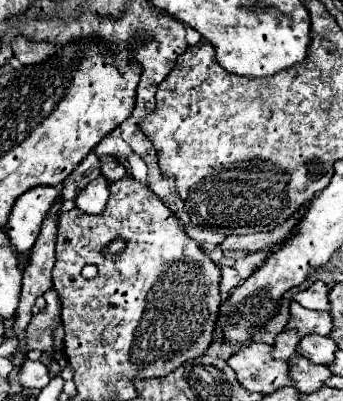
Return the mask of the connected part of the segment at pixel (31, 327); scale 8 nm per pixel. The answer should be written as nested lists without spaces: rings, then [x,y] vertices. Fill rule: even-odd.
[[[50,288],[44,294],[44,298],[46,298],[46,308],[40,310],[28,324],[28,346],[24,348],[24,352],[36,348],[36,350],[56,356],[58,350],[54,348],[54,332],[62,324],[62,320],[60,320],[62,304],[60,304],[60,296],[58,296],[56,288]]]

